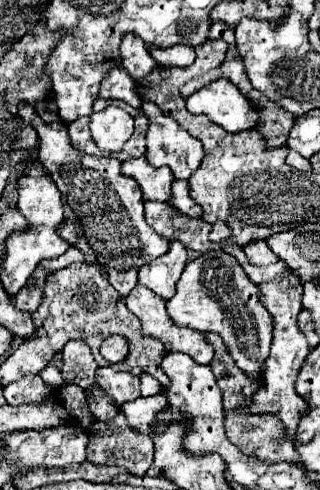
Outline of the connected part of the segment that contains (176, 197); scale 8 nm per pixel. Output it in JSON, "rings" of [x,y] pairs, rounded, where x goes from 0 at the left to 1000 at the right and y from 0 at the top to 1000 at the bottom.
{"rings":[[[563,365],[538,369],[538,402],[525,418],[581,443],[631,443],[631,422],[594,402],[588,369],[563,369]]]}

